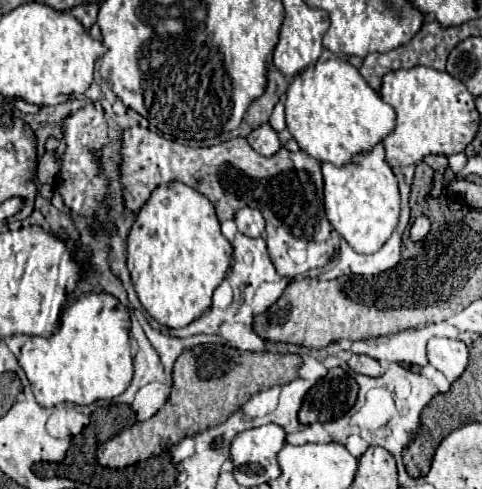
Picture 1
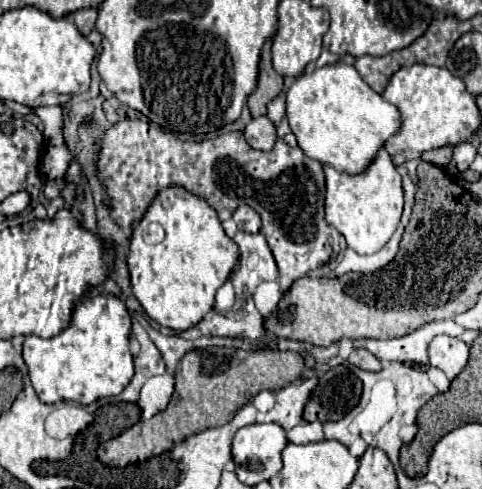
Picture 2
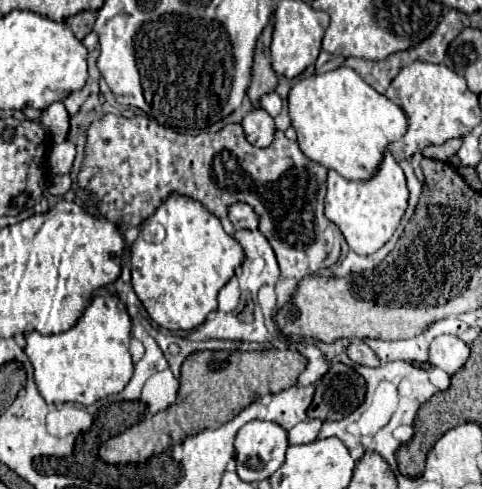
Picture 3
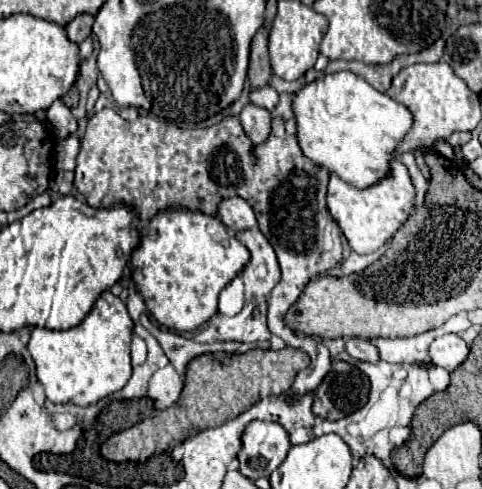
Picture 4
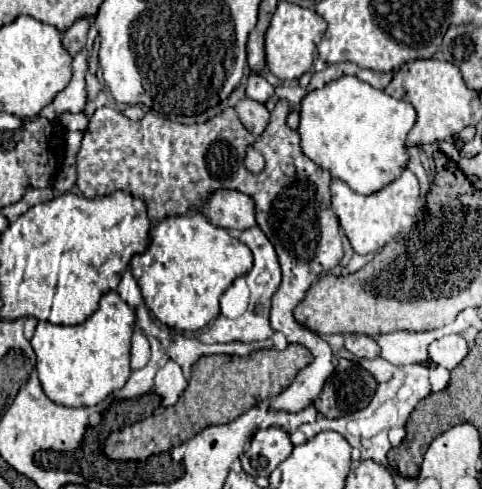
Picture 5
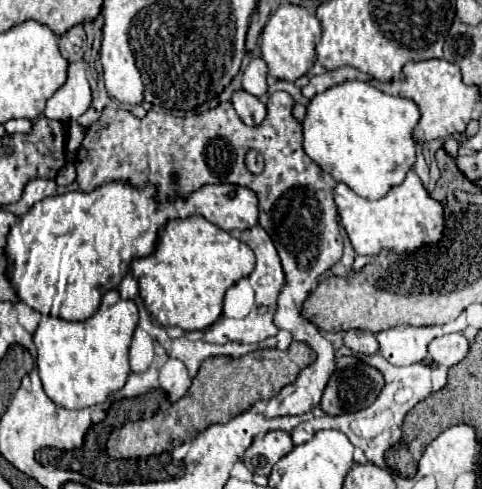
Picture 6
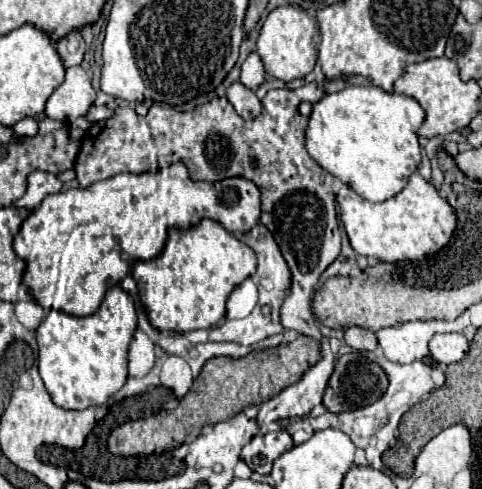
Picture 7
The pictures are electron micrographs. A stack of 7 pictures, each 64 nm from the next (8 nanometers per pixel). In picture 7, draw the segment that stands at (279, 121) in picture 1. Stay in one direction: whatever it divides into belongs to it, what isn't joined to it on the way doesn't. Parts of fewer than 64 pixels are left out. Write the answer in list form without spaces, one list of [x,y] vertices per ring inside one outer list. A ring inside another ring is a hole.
[[[252,52],[246,60],[244,60],[244,64],[242,64],[242,74],[240,74],[240,82],[244,84],[244,86],[248,86],[250,90],[254,90],[254,88],[258,88],[262,82],[264,82],[264,64],[262,64],[262,60],[260,60],[260,56],[256,54],[256,52]]]

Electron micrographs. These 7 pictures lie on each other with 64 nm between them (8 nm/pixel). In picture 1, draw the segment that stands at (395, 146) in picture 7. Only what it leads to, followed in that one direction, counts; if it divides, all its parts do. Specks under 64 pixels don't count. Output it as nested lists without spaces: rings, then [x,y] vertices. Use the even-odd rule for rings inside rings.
[[[326,60],[316,62],[312,68],[302,70],[294,76],[292,84],[286,92],[286,126],[296,138],[300,150],[304,150],[308,156],[330,162],[334,166],[350,164],[354,156],[370,152],[378,142],[382,142],[396,126],[396,112],[390,104],[386,104],[376,90],[372,90],[366,80],[360,76],[360,72],[346,60]]]

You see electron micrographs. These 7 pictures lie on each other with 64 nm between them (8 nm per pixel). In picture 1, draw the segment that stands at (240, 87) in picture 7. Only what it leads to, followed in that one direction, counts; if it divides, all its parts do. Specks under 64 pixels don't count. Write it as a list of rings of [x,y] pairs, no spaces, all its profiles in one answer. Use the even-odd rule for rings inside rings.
[[[260,124],[258,128],[254,128],[248,134],[248,144],[262,156],[272,156],[282,146],[278,140],[278,134],[274,132],[274,128],[270,124]]]

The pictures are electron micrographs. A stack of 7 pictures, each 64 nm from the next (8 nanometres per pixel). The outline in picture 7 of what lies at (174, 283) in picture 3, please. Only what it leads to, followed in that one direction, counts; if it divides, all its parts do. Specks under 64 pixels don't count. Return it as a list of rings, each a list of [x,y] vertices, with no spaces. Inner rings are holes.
[[[204,218],[188,230],[170,230],[160,256],[132,266],[132,278],[138,284],[140,300],[150,324],[160,332],[210,330],[226,316],[230,292],[256,272],[256,254],[222,224]]]

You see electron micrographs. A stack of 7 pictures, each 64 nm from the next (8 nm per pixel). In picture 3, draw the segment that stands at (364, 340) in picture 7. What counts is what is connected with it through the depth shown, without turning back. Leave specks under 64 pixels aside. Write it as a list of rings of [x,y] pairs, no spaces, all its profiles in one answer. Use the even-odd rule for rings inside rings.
[[[362,340],[350,342],[348,348],[346,348],[346,354],[354,362],[358,362],[358,364],[364,364],[364,366],[380,366],[380,360],[378,360],[376,352],[372,352],[372,348],[366,342],[362,342]]]

